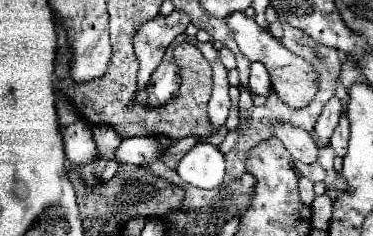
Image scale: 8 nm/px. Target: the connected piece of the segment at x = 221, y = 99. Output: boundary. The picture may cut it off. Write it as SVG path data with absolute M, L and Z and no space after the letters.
M211 42L201 44L201 52L211 62L211 68L213 68L213 94L211 94L211 100L209 100L209 122L215 128L221 128L227 120L229 106L231 106L227 68L221 64L219 52L213 48Z

